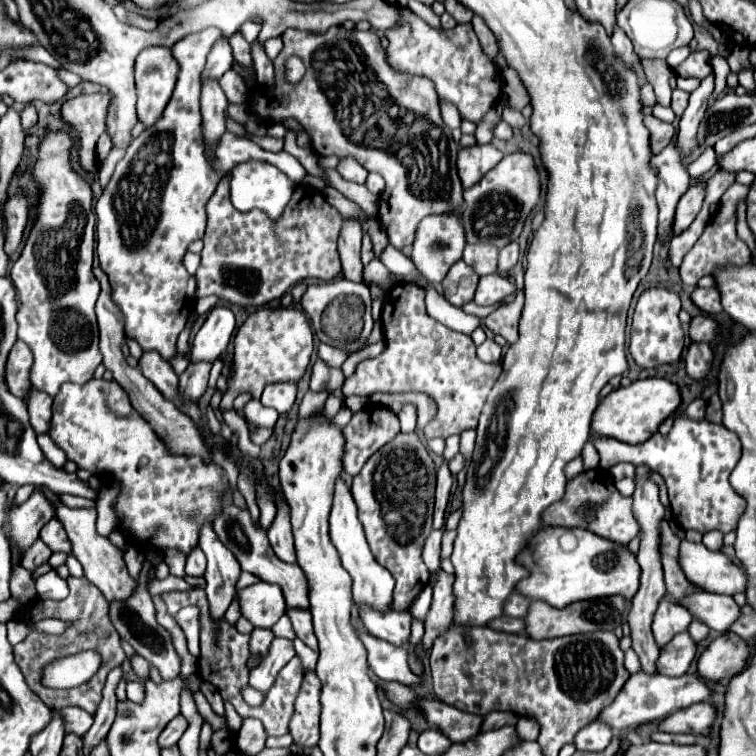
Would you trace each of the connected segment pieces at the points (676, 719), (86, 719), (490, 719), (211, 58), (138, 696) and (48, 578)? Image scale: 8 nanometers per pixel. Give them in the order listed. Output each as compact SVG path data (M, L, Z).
M699 702L699 704L691 704L689 708L683 708L673 716L667 716L663 722L659 722L657 728L673 734L707 736L713 720L715 720L715 708L709 702Z
M65 708L61 710L61 714L63 714L65 730L77 736L83 736L93 724L93 716L81 708Z
M491 712L487 716L483 716L483 722L481 722L481 730L497 730L501 726L515 726L517 724L517 716L511 714L511 712Z
M221 36L217 40L217 44L213 44L209 56L207 56L207 64L203 70L203 78L221 78L233 64L233 54L231 54L231 46L229 40L225 36Z
M127 682L127 700L141 702L145 698L145 690L141 682Z
M51 570L37 578L37 592L39 592L39 596L53 592L53 600L61 600L69 594L69 586L63 578L59 578L59 574L55 570Z

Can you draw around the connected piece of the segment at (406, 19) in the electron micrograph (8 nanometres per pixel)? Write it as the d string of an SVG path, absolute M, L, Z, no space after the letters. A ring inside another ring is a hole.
M399 8L399 16L401 20L391 30L385 30L385 36L389 40L389 62L393 64L393 68L399 72L431 78L435 82L439 98L455 104L461 112L461 118L479 122L499 100L501 78L497 74L497 68L485 58L473 26L457 24L451 30L431 28L409 8Z

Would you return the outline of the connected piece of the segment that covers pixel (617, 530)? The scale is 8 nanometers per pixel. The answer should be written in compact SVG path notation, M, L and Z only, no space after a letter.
M603 468L585 470L573 480L569 480L565 486L565 496L543 512L543 524L585 528L621 546L627 546L639 534L639 524L631 512L631 498L625 498L617 492L613 476L609 476L609 472Z

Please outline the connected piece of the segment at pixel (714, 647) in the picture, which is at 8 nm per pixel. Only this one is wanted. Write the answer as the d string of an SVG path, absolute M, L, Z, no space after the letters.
M725 632L715 638L705 652L699 656L697 670L699 676L707 682L717 682L723 678L731 678L741 672L749 658L749 646L739 636Z

